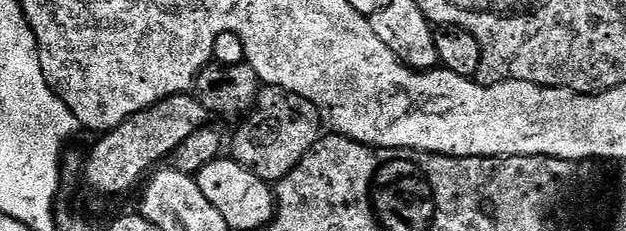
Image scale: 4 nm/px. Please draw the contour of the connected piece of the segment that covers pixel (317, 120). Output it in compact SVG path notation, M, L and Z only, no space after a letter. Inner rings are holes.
M276 85L260 88L255 107L246 119L238 122L235 138L230 138L234 160L242 163L262 181L278 183L319 141L325 129L325 118L309 99L301 99L293 91L285 91ZM324 125L324 129L323 129Z

